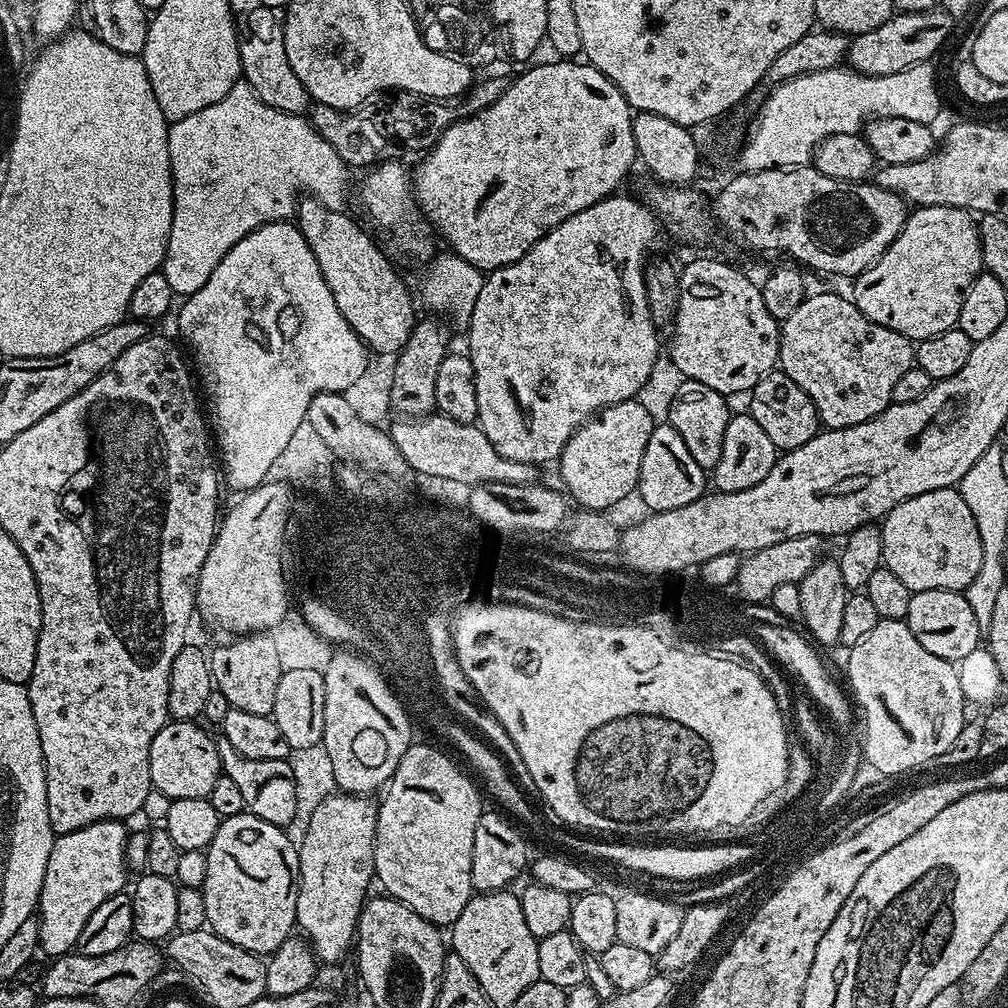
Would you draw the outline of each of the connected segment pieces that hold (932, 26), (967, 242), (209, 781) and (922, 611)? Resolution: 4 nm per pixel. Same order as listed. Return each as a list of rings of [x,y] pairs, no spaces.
[[[942,7],[931,8],[929,12],[894,14],[889,20],[882,22],[882,26],[851,37],[846,55],[847,67],[861,76],[885,76],[931,61],[931,56],[947,42],[952,25],[954,19]]]
[[[951,204],[917,207],[909,211],[908,220],[891,246],[865,272],[855,277],[853,284],[856,285],[850,291],[850,299],[866,318],[902,334],[907,340],[919,342],[957,327],[962,298],[983,268],[980,229],[973,213]]]
[[[172,720],[154,734],[150,742],[150,778],[153,789],[157,793],[168,796],[169,801],[181,800],[182,798],[206,798],[210,790],[214,790],[214,782],[218,782],[221,776],[220,759],[216,749],[216,740],[207,732],[207,727],[199,728],[199,723],[190,720]]]
[[[950,590],[913,592],[906,622],[914,638],[918,638],[918,642],[922,642],[922,646],[926,646],[930,654],[938,654],[938,658],[943,660],[958,662],[966,658],[970,650],[979,648],[982,644],[982,633],[978,621],[963,592]]]

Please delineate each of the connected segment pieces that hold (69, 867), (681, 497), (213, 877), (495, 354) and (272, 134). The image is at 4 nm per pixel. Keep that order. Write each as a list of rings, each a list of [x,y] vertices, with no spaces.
[[[103,820],[102,822],[94,822],[90,826],[84,826],[82,830],[74,830],[70,834],[59,834],[56,841],[52,843],[50,850],[50,862],[46,862],[46,878],[42,878],[42,890],[40,891],[40,903],[38,905],[38,919],[40,922],[40,948],[48,955],[48,958],[58,956],[67,956],[69,952],[76,948],[78,942],[78,934],[82,934],[82,926],[86,926],[86,922],[90,919],[90,914],[94,914],[94,910],[98,910],[98,906],[102,906],[102,902],[106,902],[106,898],[117,896],[119,892],[125,891],[126,884],[124,879],[130,875],[130,869],[126,863],[126,853],[128,851],[129,829],[124,829],[125,825],[118,820]]]
[[[667,422],[657,423],[642,454],[638,485],[638,496],[644,499],[648,510],[678,512],[682,506],[694,504],[698,497],[705,495],[704,476],[706,470],[694,462],[690,450],[686,450],[686,442],[682,442],[682,434],[678,434],[678,430],[674,430]]]
[[[245,810],[242,814],[223,817],[218,826],[218,834],[214,834],[214,838],[208,843],[206,878],[202,887],[204,901],[206,902],[207,927],[222,938],[226,938],[226,942],[234,942],[234,946],[242,946],[242,950],[250,950],[257,954],[274,953],[278,950],[278,946],[282,946],[282,942],[286,942],[288,937],[293,935],[296,928],[296,907],[298,906],[298,890],[300,889],[300,853],[297,841],[295,839],[292,841],[284,832],[287,831],[281,825],[266,822],[262,818],[258,818],[253,812]]]
[[[613,194],[605,200],[600,200],[594,206],[566,218],[554,230],[550,230],[536,243],[518,262],[507,264],[501,268],[491,269],[485,275],[482,291],[478,293],[478,302],[474,302],[472,317],[468,319],[468,348],[466,354],[474,366],[474,386],[478,398],[476,420],[478,427],[490,438],[494,450],[502,454],[502,458],[510,458],[514,462],[526,462],[543,466],[559,457],[560,452],[570,442],[576,431],[592,419],[603,408],[614,406],[618,402],[637,399],[640,391],[650,384],[653,379],[652,371],[656,368],[656,355],[660,352],[658,329],[652,323],[652,315],[648,309],[648,299],[644,289],[644,255],[656,244],[656,235],[662,230],[661,221],[656,212],[647,203],[639,204],[628,196]]]
[[[243,78],[236,81],[222,102],[206,106],[206,110],[198,110],[198,114],[190,114],[190,118],[171,121],[168,149],[172,163],[172,221],[162,271],[166,282],[170,282],[170,290],[180,298],[202,290],[206,278],[214,274],[214,266],[218,266],[246,234],[267,224],[291,221],[298,203],[296,192],[307,194],[327,208],[345,207],[350,168],[338,150],[314,130],[311,120],[303,115],[283,113],[262,102]]]

